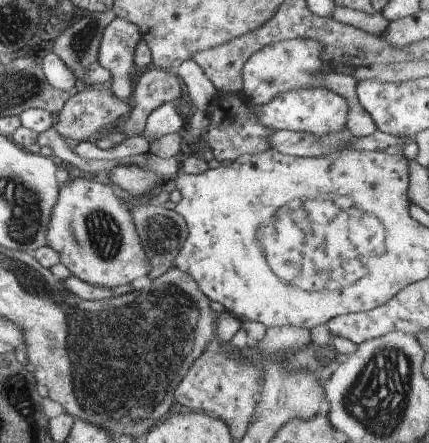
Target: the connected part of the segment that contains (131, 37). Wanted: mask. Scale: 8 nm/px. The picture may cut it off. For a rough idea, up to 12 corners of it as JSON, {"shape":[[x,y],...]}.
{"shape":[[115,17],[105,28],[97,66],[110,71],[111,92],[126,104],[138,28]]}

